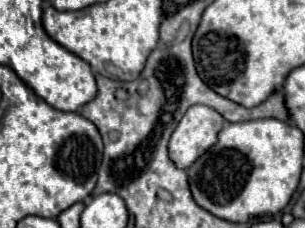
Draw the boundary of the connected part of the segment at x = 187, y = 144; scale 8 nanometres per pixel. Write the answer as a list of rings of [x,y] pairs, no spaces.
[[[192,105],[186,115],[182,117],[182,121],[178,123],[178,127],[174,129],[170,143],[168,143],[168,157],[170,161],[178,167],[178,169],[188,169],[202,153],[206,153],[216,141],[218,141],[218,131],[224,127],[224,117],[214,111],[212,107],[206,105]]]

